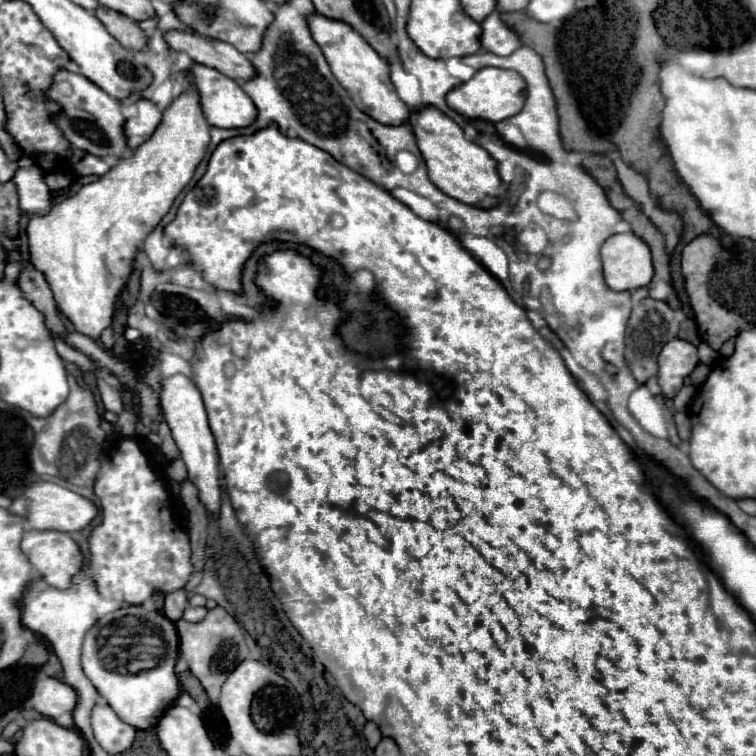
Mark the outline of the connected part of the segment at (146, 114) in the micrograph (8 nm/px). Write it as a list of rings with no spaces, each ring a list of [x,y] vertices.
[[[140,98],[138,102],[140,102],[140,114],[136,118],[130,118],[126,124],[126,132],[128,132],[130,144],[134,148],[144,144],[154,134],[158,124],[162,122],[162,112],[152,100]]]

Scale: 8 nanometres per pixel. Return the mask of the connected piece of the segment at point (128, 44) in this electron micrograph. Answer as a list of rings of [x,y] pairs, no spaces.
[[[98,6],[96,8],[98,20],[106,26],[106,30],[128,50],[144,50],[148,46],[148,34],[138,26],[138,22],[118,14],[110,8]]]

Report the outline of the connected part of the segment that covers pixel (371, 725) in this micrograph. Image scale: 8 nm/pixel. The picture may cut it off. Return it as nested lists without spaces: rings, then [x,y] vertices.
[[[366,722],[366,726],[364,726],[364,736],[366,736],[370,748],[374,748],[374,746],[382,740],[382,734],[380,734],[376,722]]]

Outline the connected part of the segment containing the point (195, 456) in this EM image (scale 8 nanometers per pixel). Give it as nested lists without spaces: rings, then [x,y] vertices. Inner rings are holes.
[[[184,374],[166,376],[162,378],[162,388],[160,388],[160,408],[162,408],[162,418],[168,424],[176,446],[180,448],[180,456],[188,468],[188,478],[198,486],[206,512],[218,518],[220,514],[220,470],[218,470],[216,444],[214,444],[214,436],[208,426],[200,390]]]

